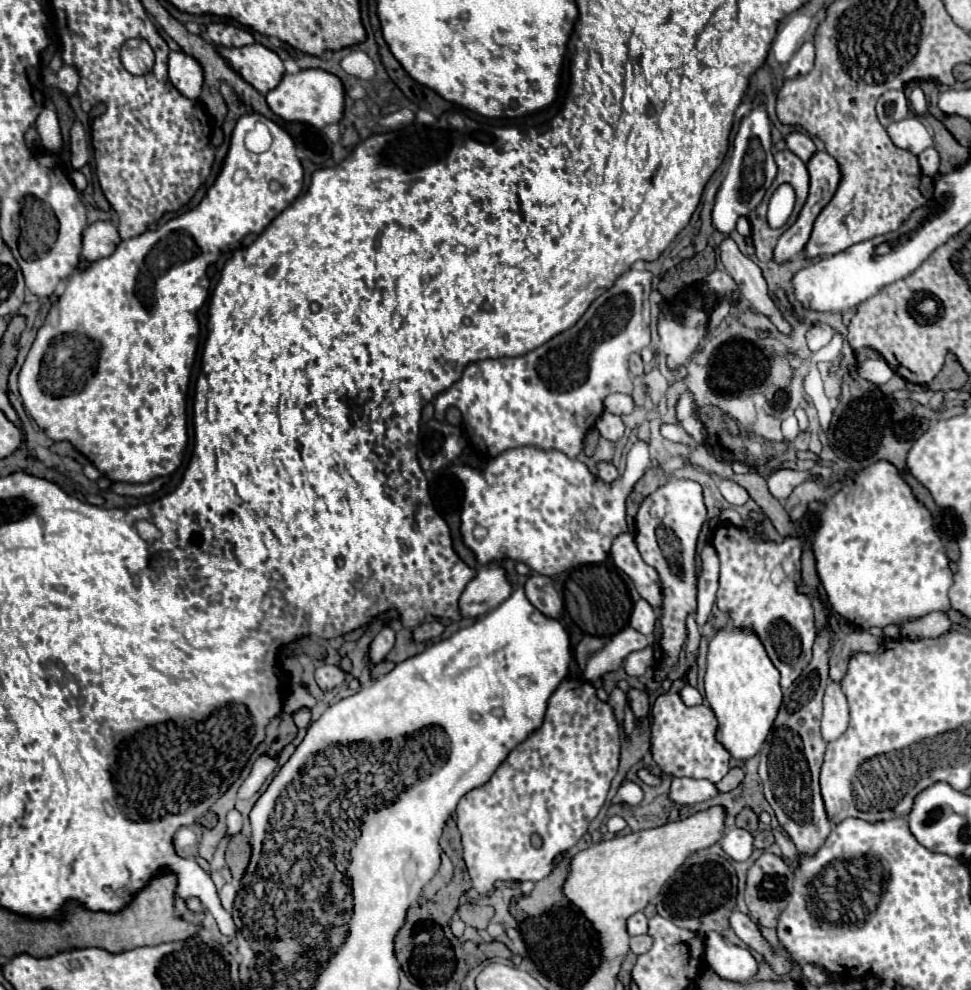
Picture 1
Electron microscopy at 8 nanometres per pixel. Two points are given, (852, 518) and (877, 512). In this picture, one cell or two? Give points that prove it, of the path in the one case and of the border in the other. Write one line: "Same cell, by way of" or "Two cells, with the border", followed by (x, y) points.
Same cell, by way of (865, 512)

